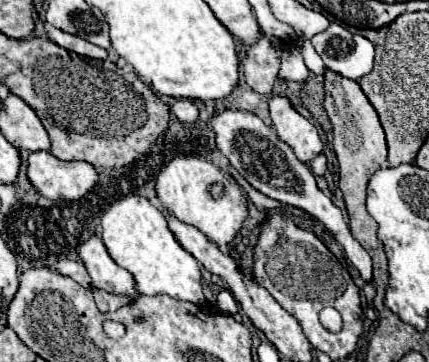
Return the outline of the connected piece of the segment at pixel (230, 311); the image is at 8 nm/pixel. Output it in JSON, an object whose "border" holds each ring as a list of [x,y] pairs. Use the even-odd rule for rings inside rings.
{"border":[[[222,289],[218,293],[218,311],[222,315],[234,315],[234,313],[238,313],[238,305],[236,305],[234,297],[228,293],[228,289]]]}

